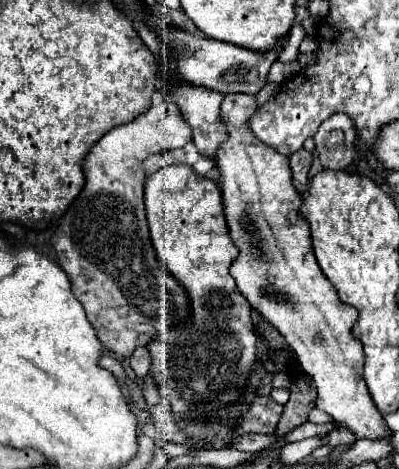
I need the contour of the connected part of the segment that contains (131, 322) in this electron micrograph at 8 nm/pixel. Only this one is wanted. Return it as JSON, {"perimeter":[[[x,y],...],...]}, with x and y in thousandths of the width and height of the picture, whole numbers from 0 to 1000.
{"perimeter":[[[416,215],[396,228],[376,228],[361,245],[336,258],[301,267],[266,284],[231,318],[211,343],[216,394],[195,424],[160,454],[145,497],[130,505],[130,522],[145,544],[150,569],[165,578],[180,620],[190,638],[211,650],[216,672],[236,701],[246,706],[261,740],[301,761],[326,761],[341,740],[366,736],[386,723],[406,701],[466,684],[476,672],[476,642],[466,638],[466,620],[446,612],[446,599],[426,591],[416,574],[396,561],[396,544],[386,544],[386,522],[376,518],[376,497],[361,463],[361,373],[356,343],[376,330],[411,326],[421,318],[461,313],[481,301],[481,275],[461,254],[451,228],[431,215]]]}

